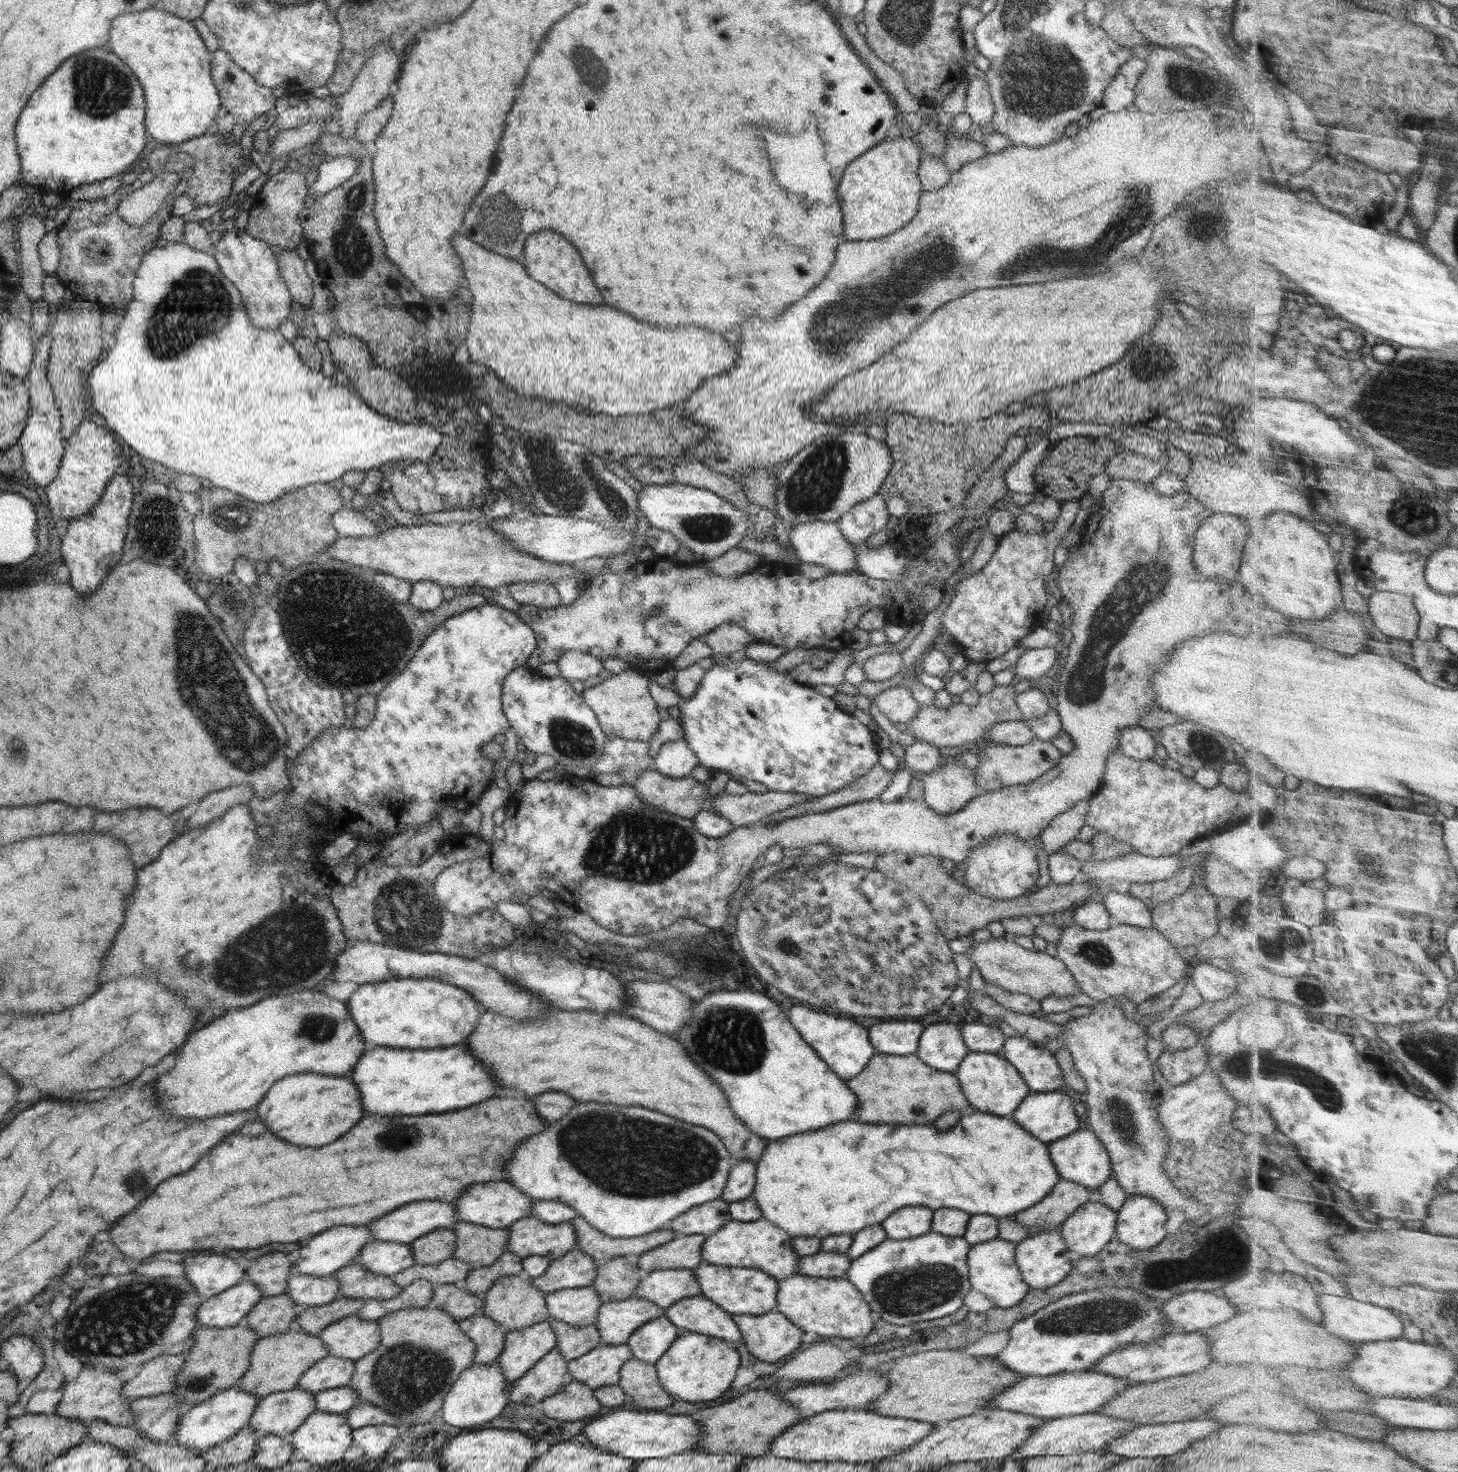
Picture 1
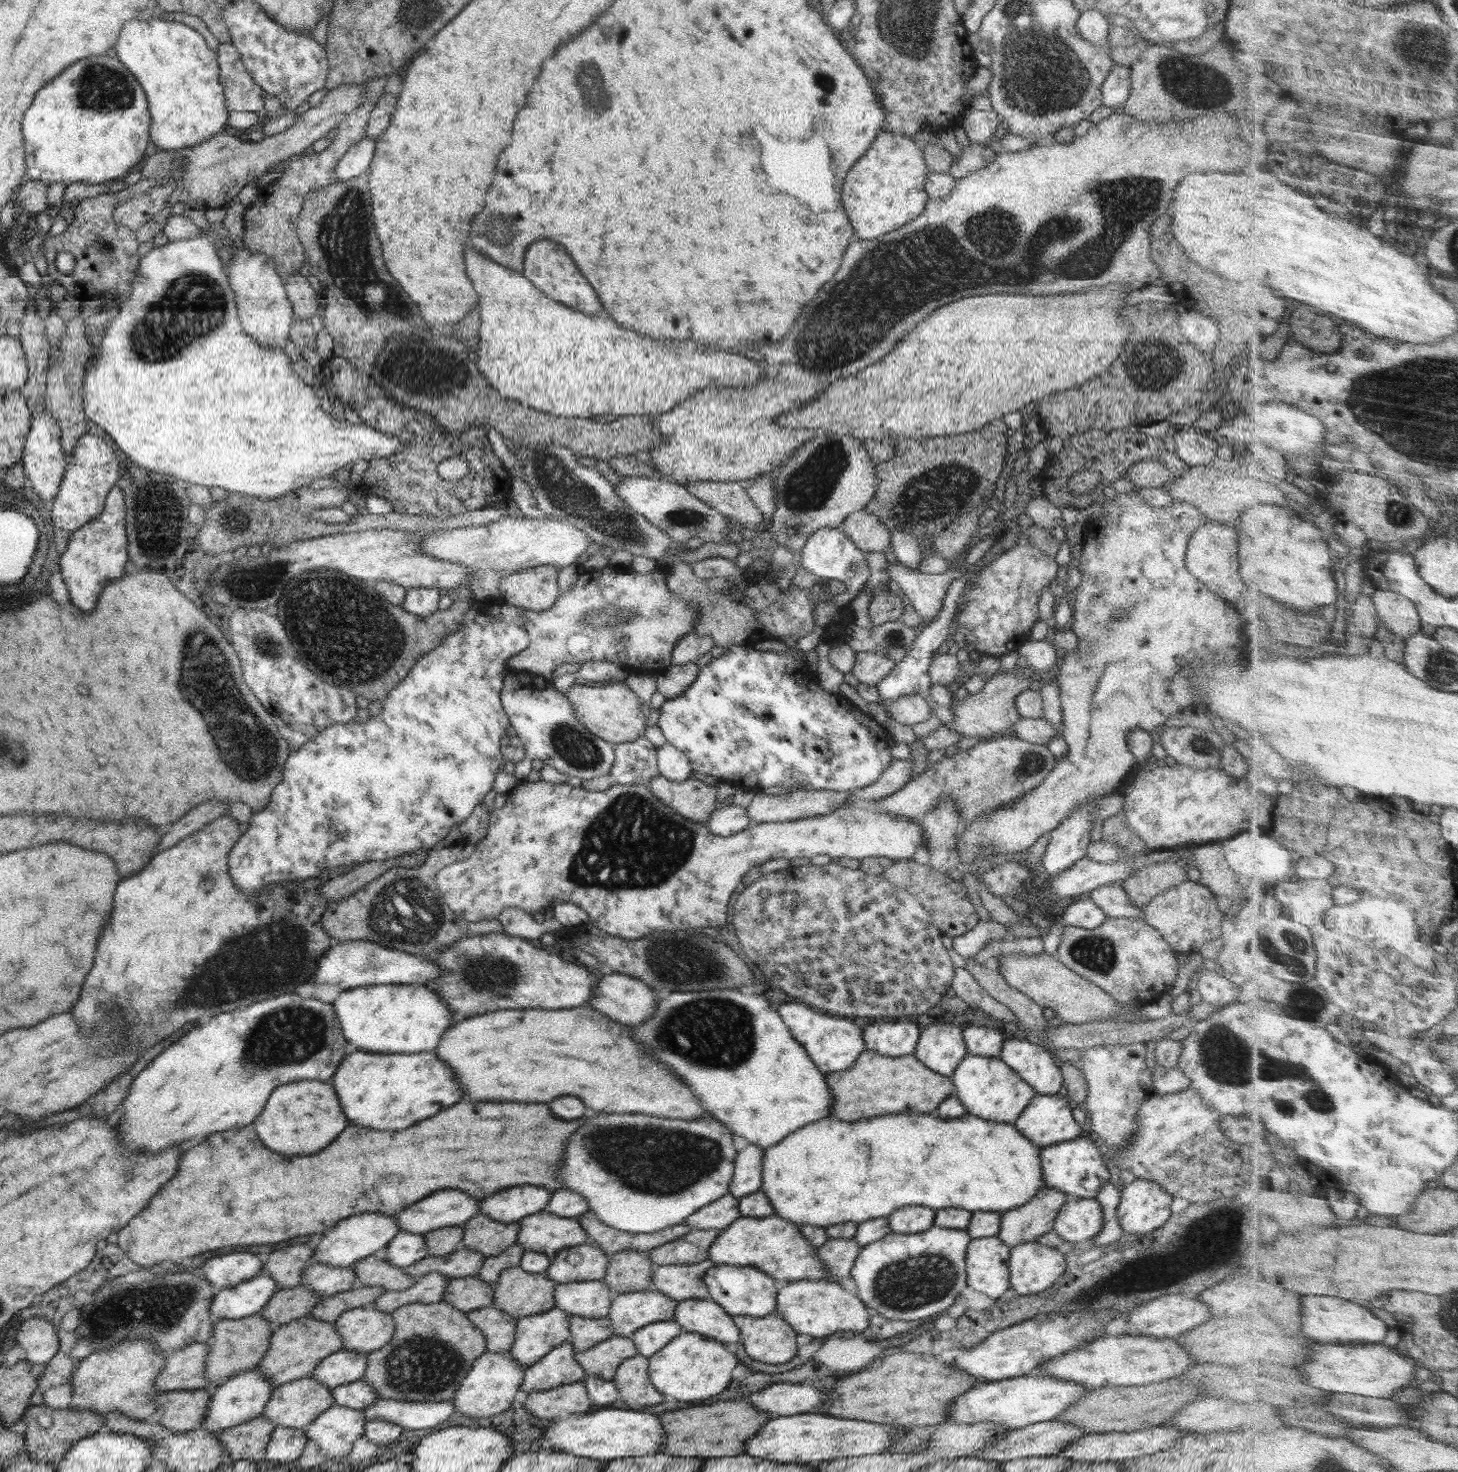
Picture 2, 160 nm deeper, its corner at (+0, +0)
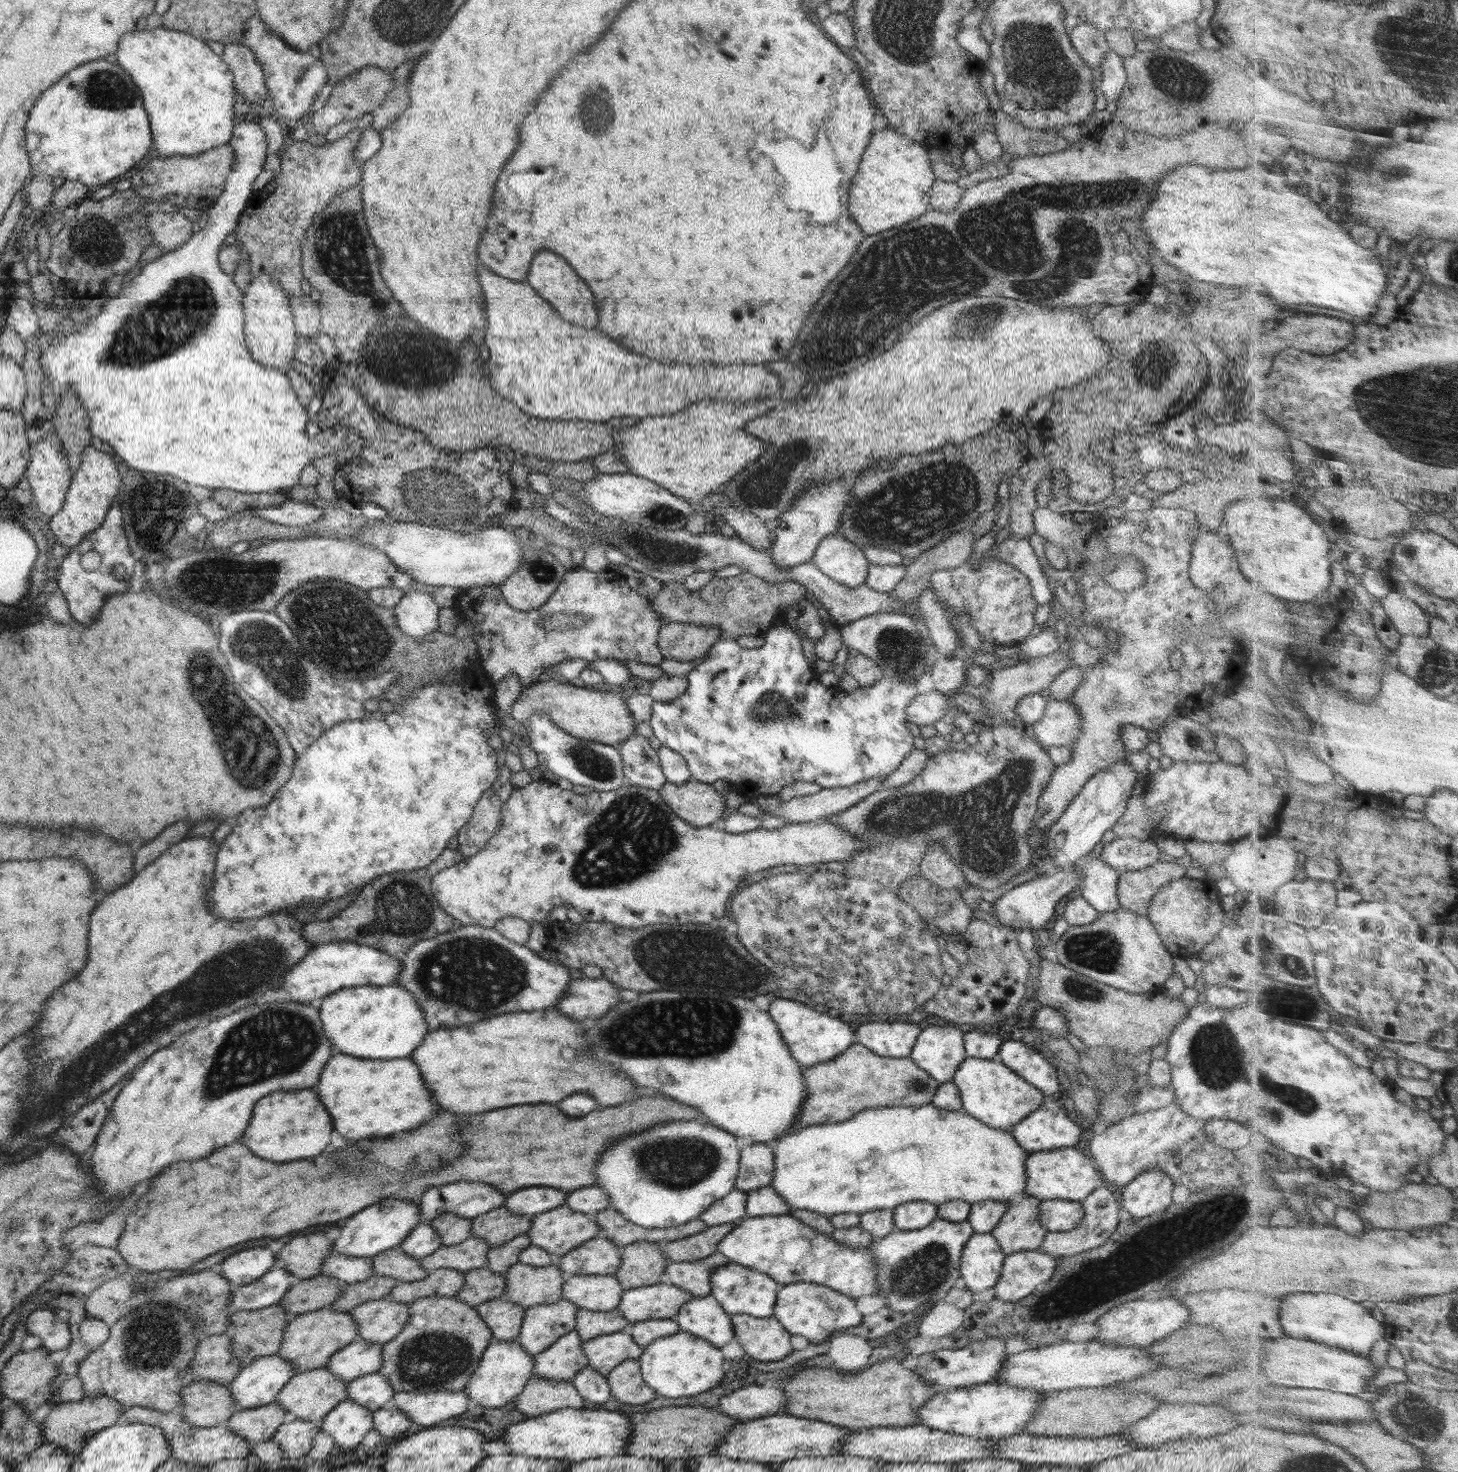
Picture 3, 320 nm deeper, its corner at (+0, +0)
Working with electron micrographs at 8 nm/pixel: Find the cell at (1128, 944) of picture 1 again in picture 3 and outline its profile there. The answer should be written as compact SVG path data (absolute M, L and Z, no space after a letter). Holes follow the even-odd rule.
M1125 909L1100 913L1089 925L1070 925L1054 940L1060 964L1092 981L1132 994L1165 992L1164 984L1174 974L1174 955L1164 946L1151 920Z

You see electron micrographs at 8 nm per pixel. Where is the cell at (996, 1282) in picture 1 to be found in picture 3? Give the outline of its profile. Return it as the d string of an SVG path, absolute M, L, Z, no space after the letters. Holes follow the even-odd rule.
M972 1233L962 1249L959 1273L973 1293L994 1288L1006 1254L990 1233Z

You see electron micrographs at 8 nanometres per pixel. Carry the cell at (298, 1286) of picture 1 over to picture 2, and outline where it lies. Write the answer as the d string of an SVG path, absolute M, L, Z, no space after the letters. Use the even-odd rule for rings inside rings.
M311 1262L303 1270L303 1284L315 1290L318 1296L327 1297L354 1288L358 1280L353 1266L335 1267Z

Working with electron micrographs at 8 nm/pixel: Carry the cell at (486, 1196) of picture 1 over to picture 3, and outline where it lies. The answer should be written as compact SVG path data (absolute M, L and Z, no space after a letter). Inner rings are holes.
M529 1186L508 1195L504 1207L519 1215L534 1216L565 1204L566 1191L547 1186Z

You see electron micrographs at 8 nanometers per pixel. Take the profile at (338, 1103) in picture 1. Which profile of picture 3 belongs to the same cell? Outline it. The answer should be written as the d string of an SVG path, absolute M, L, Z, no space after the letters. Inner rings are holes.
M312 1090L294 1092L276 1092L266 1098L260 1098L254 1106L252 1120L246 1127L246 1140L242 1140L256 1156L272 1162L290 1162L320 1156L330 1142L332 1118L324 1110L318 1094Z

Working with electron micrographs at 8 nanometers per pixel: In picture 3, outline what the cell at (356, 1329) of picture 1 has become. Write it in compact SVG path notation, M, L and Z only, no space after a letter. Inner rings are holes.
M389 1297L360 1303L350 1315L358 1328L358 1339L384 1345L396 1338L408 1323L408 1304Z

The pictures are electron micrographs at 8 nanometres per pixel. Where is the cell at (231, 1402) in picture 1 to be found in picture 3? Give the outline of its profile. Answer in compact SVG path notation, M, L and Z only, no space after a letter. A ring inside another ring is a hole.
M278 1355L254 1357L241 1367L228 1388L235 1398L237 1409L256 1408L276 1400L278 1393L292 1377L295 1366Z

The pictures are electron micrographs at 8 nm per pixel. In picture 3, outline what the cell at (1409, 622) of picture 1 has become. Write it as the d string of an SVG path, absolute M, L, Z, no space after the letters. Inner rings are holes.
M1392 590L1380 601L1403 635L1430 636L1432 618L1419 602L1397 590Z

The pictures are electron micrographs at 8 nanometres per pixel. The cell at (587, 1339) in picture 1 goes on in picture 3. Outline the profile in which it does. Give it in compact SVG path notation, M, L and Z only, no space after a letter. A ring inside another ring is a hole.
M578 1309L576 1312L575 1332L582 1342L588 1342L596 1336L625 1331L627 1326L628 1322L624 1320L624 1315L618 1309L611 1312Z

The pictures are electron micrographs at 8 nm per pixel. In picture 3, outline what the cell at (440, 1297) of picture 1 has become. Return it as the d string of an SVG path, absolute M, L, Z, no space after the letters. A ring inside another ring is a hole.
M475 1268L465 1273L464 1284L457 1292L456 1298L460 1298L471 1307L476 1307L488 1299L503 1298L506 1285L503 1275L488 1268Z

